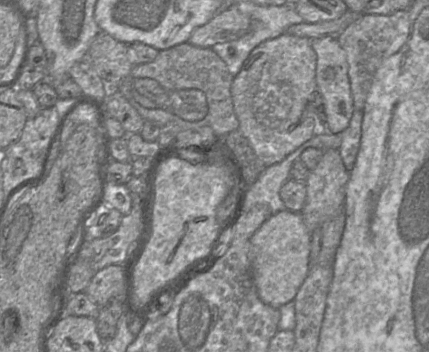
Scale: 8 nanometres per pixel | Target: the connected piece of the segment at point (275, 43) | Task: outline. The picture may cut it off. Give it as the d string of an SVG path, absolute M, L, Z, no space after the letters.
M283 33L255 47L233 78L231 96L239 130L265 167L281 162L317 133L317 116L313 103L317 91L316 61L310 39Z

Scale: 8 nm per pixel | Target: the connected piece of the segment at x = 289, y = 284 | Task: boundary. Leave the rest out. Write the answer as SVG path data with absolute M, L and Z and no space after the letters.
M283 210L272 214L250 239L249 260L259 298L273 308L293 301L311 267L311 232L301 213Z

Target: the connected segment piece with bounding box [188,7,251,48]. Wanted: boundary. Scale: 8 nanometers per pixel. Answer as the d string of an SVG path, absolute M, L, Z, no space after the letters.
M229 7L206 24L197 27L188 42L201 48L212 48L215 44L237 40L250 29L249 17L236 7Z

